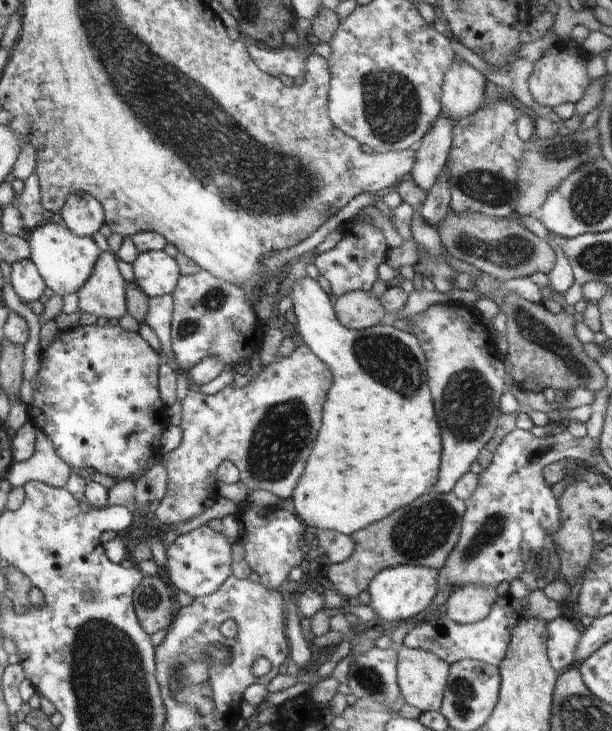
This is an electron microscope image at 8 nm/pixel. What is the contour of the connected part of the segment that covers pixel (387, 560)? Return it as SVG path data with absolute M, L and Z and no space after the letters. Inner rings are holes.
M430 490L384 520L370 523L368 528L354 532L350 535L354 542L352 556L344 562L329 564L327 576L335 591L352 601L370 586L374 576L381 570L398 564L440 570L450 558L450 552L457 547L465 510L465 501L453 492Z

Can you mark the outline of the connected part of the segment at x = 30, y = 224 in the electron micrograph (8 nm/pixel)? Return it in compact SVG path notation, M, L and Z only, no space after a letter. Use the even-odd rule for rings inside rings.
M36 172L25 180L25 187L22 194L18 195L15 202L24 216L26 230L32 233L38 227L42 226L46 217L45 205L43 204L43 190L41 186L41 176Z

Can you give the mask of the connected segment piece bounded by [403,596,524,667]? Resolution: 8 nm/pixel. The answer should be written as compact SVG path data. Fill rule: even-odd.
M500 596L492 605L488 616L484 620L472 622L472 624L458 624L446 616L436 620L418 622L410 626L403 644L410 646L410 648L434 652L449 666L463 659L475 659L498 667L505 659L514 628L518 627L520 614L524 612L524 607L520 602L520 600L509 596Z

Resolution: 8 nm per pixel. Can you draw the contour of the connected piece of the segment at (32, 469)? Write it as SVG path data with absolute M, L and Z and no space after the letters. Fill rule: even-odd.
M38 429L34 456L27 461L15 461L8 479L12 487L22 487L38 480L53 487L66 488L71 476L70 464L56 452L56 446L48 434Z

